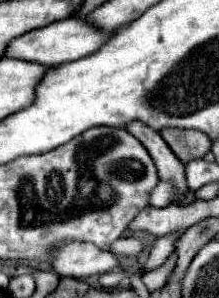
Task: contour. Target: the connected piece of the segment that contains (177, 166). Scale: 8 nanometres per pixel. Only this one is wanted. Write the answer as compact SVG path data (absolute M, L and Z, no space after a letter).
M130 121L126 125L126 131L132 133L146 149L148 153L152 155L156 167L158 167L158 175L160 179L166 179L166 181L174 181L176 189L178 189L178 195L176 199L184 197L184 193L188 191L186 187L186 181L184 181L184 163L170 151L170 147L166 145L166 141L160 137L158 131L154 131L152 127L148 127L146 123L142 121Z

